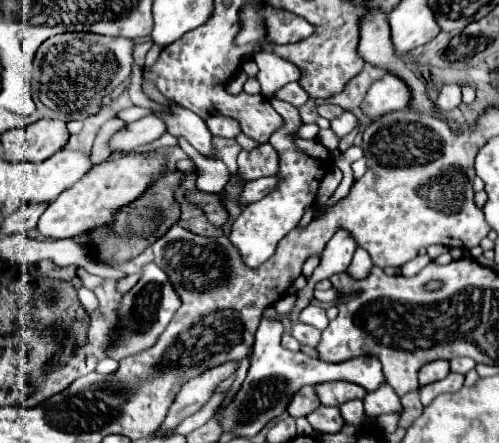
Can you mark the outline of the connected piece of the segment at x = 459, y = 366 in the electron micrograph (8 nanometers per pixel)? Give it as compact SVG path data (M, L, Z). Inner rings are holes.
M458 357L458 359L452 359L450 361L450 369L456 371L456 373L462 373L462 375L466 375L474 367L476 367L474 359L468 359L468 357Z

